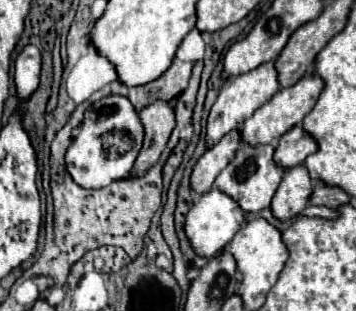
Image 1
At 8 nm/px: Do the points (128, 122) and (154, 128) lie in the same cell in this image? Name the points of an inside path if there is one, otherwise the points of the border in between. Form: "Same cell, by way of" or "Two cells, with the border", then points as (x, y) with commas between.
Two cells, with the border (129, 177), (144, 140), (144, 129), (142, 129), (138, 113)

